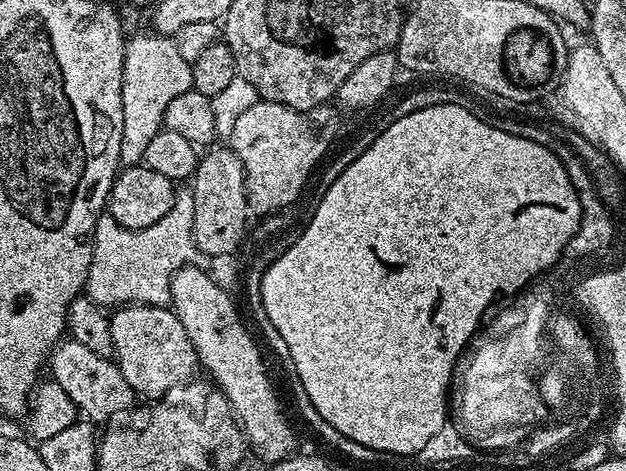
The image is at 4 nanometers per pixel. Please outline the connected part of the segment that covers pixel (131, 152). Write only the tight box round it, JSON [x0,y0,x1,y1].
[121,32,193,166]

